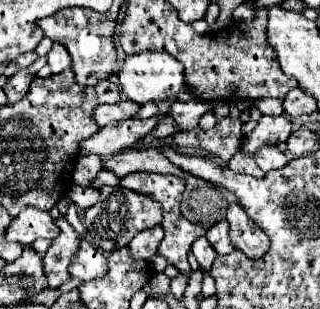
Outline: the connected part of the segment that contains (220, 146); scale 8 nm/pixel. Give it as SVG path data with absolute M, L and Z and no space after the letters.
M229 116L221 118L211 130L199 130L197 138L203 150L207 150L211 156L217 156L221 162L227 164L239 150L239 142L243 140L241 122Z

